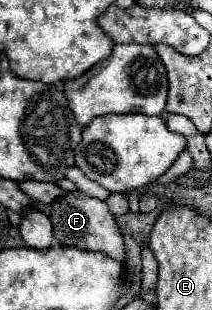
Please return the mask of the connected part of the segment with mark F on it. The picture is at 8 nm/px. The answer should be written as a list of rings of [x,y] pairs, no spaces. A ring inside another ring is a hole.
[[[74,190],[74,192],[66,194],[62,200],[56,200],[52,204],[50,220],[52,220],[56,242],[60,246],[72,246],[72,248],[86,250],[86,252],[102,252],[114,260],[126,260],[124,238],[120,234],[120,228],[118,228],[114,216],[108,210],[106,202],[96,200],[96,198],[88,198],[80,190]],[[94,242],[96,242],[96,248],[84,246],[84,244],[94,244]]]

